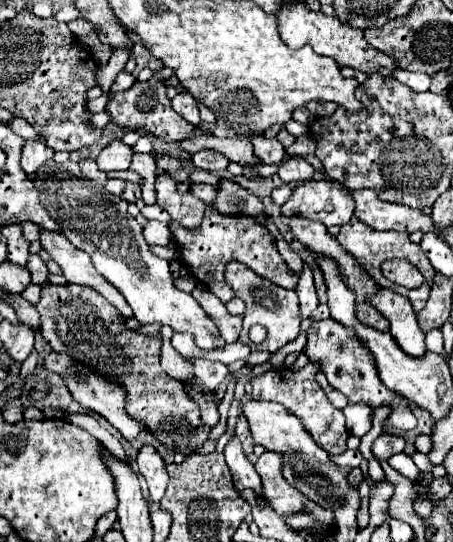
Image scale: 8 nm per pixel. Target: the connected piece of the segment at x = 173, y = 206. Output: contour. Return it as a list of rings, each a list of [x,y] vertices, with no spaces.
[[[165,175],[157,177],[157,203],[171,215],[173,221],[189,229],[201,223],[201,215],[205,211],[205,205],[191,193],[177,193],[177,183]]]

